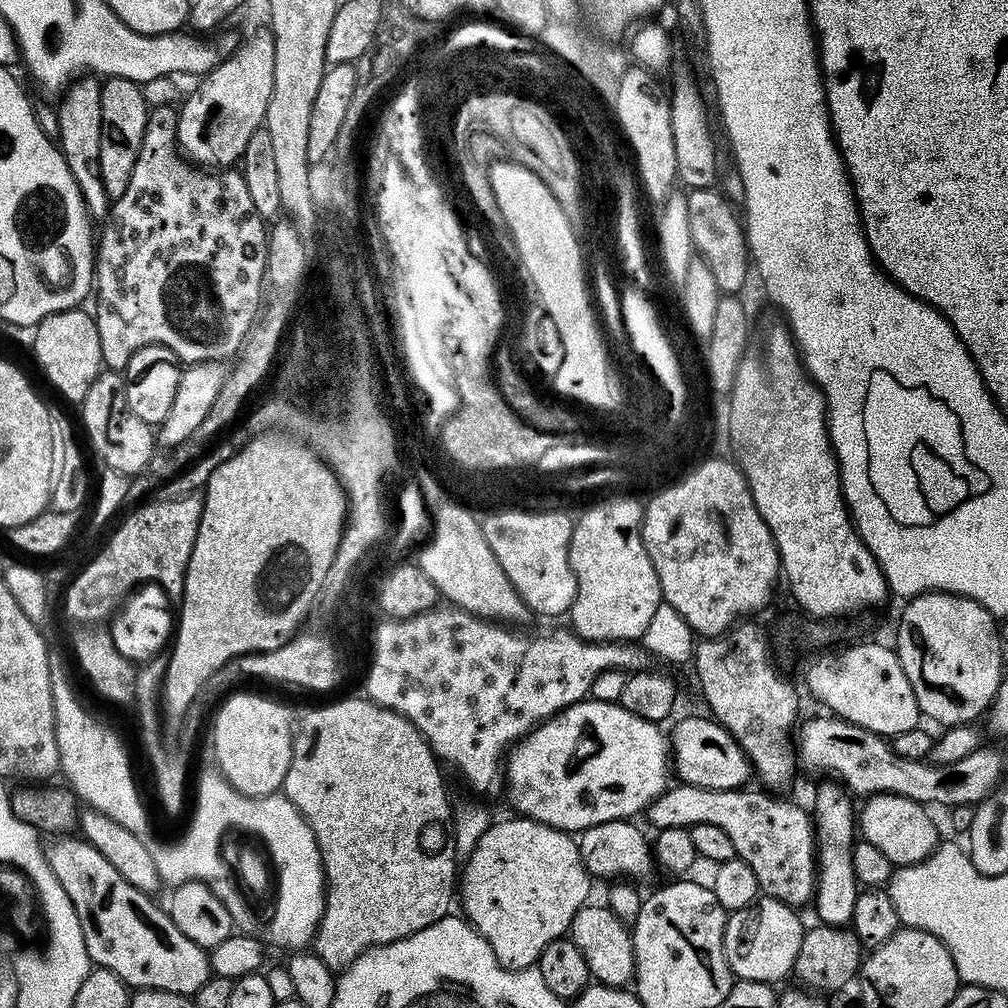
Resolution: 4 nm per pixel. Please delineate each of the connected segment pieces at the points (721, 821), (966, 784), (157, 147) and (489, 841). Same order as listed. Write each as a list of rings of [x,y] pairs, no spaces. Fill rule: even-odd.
[[[683,782],[673,783],[664,789],[664,793],[653,804],[648,805],[646,817],[653,824],[653,829],[687,828],[698,823],[709,823],[726,832],[727,837],[734,844],[736,856],[754,870],[758,877],[758,886],[763,895],[780,900],[784,904],[801,906],[813,899],[816,890],[816,829],[811,815],[808,816],[796,804],[788,800],[779,800],[779,795],[769,794],[767,791],[748,792],[749,790],[710,790],[699,788],[693,784]]]
[[[823,714],[799,725],[798,760],[808,772],[825,772],[825,777],[839,782],[853,797],[867,798],[880,793],[902,795],[918,803],[979,804],[991,796],[1005,779],[1004,756],[996,748],[981,746],[953,764],[933,764],[927,759],[911,760],[899,756],[885,737],[877,732],[854,726],[849,720]],[[812,736],[816,736],[816,756],[812,756]]]
[[[153,107],[148,113],[146,134],[142,138],[142,146],[138,150],[138,162],[134,162],[134,174],[130,174],[130,186],[126,186],[126,194],[122,198],[111,201],[108,213],[102,220],[104,229],[99,229],[98,243],[95,245],[96,267],[94,269],[94,315],[98,326],[98,342],[102,350],[102,364],[108,370],[124,370],[130,362],[131,355],[142,347],[160,344],[169,348],[177,361],[185,365],[206,363],[208,361],[228,362],[244,347],[249,339],[253,325],[257,323],[258,313],[262,308],[260,291],[266,288],[267,250],[269,229],[266,221],[254,210],[254,201],[250,199],[250,190],[246,190],[243,175],[236,170],[205,170],[189,162],[182,155],[176,143],[177,113],[171,107]]]
[[[515,818],[516,820],[500,820],[497,819],[482,834],[482,838],[478,838],[478,846],[463,861],[462,875],[458,880],[458,900],[464,903],[462,909],[463,915],[469,924],[480,933],[482,938],[486,938],[486,942],[494,950],[494,954],[498,958],[498,962],[503,968],[508,968],[512,972],[523,972],[526,968],[531,968],[539,961],[542,950],[546,950],[546,946],[550,946],[550,942],[561,939],[571,929],[574,914],[578,914],[578,910],[589,903],[592,892],[593,877],[589,876],[588,870],[582,858],[580,857],[579,843],[569,833],[564,832],[561,828],[551,828],[549,824],[543,824],[537,820],[527,818]]]

